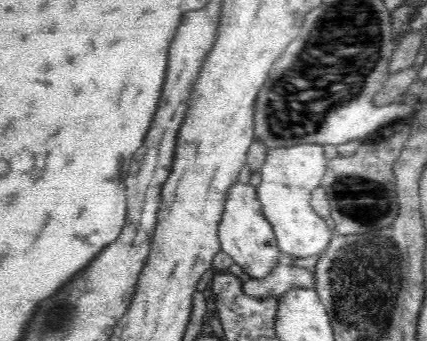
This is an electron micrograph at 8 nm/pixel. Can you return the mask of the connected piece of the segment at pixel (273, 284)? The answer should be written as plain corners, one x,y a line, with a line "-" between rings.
284,260
271,270
269,276
245,281
242,284
242,291
247,296
267,298
273,294
283,294
296,286
307,288
315,286
314,275
311,275
306,268
294,267
288,260

